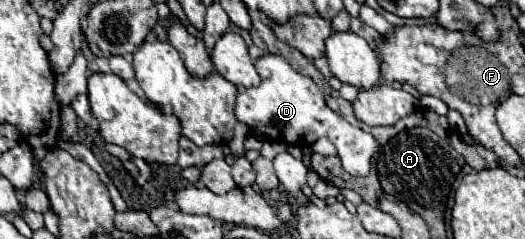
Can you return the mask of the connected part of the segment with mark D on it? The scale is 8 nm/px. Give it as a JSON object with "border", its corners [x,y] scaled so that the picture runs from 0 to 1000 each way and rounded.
{"border":[[[501,230],[486,247],[486,289],[497,314],[497,347],[490,364],[463,372],[451,406],[448,481],[463,506],[474,548],[505,590],[535,590],[566,615],[589,615],[600,582],[623,573],[638,615],[653,690],[661,690],[661,724],[695,741],[707,707],[707,665],[722,615],[718,582],[695,548],[665,523],[650,481],[634,473],[623,431],[615,381],[596,347],[596,331],[570,314],[535,230]]]}

